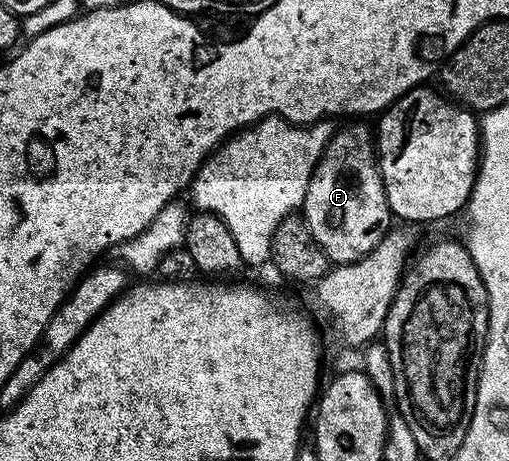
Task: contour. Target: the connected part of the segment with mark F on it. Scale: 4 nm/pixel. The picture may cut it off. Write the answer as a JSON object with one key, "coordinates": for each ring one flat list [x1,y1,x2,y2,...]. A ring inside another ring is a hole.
{"coordinates":[[352,122,349,124,352,125,342,129,341,132,340,129,333,131,331,142,324,147,324,153,312,172,310,186,306,190,306,198,302,205,304,224,310,230,313,245,325,252,333,265,353,264,366,254,370,254,370,250,378,246,378,242,394,224,394,217,382,182,380,165,376,159,373,133,364,125,367,123]]}

